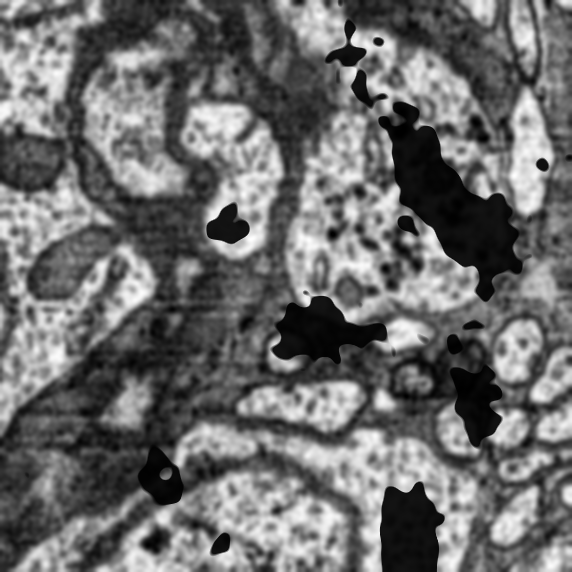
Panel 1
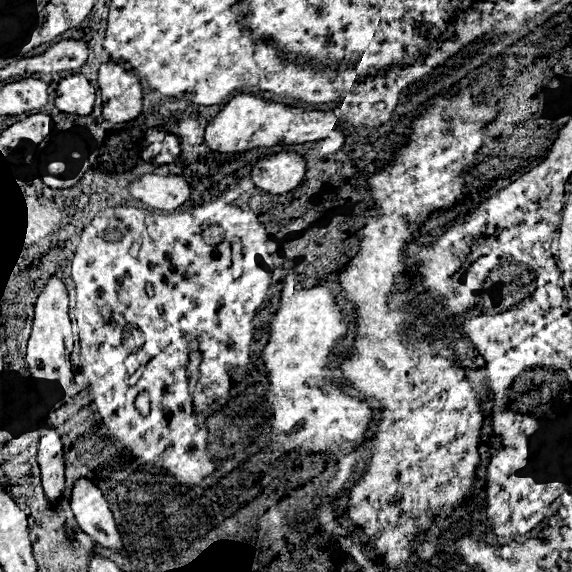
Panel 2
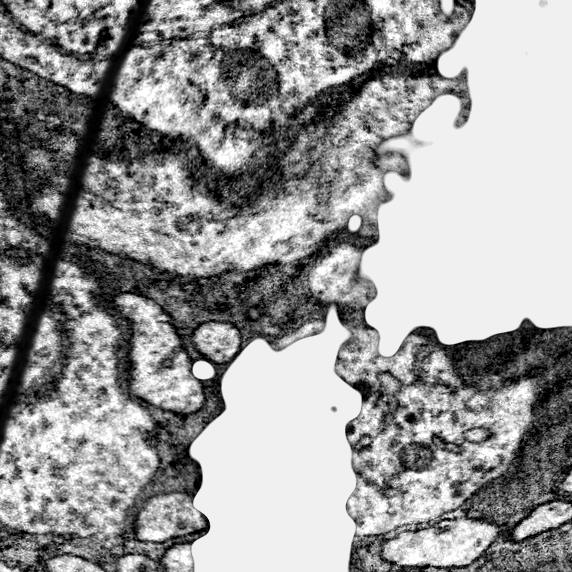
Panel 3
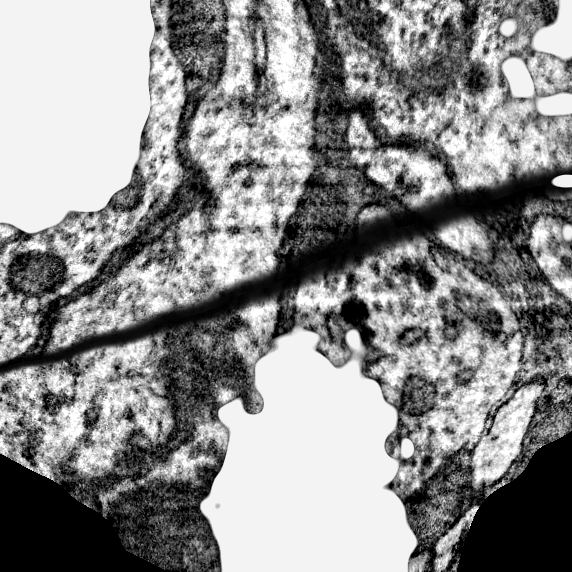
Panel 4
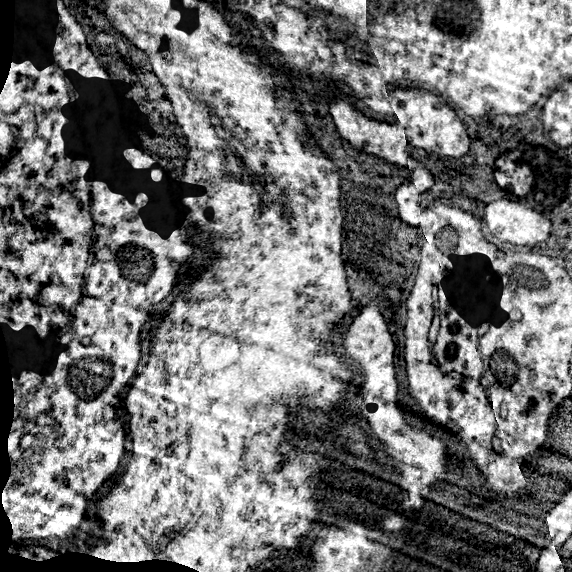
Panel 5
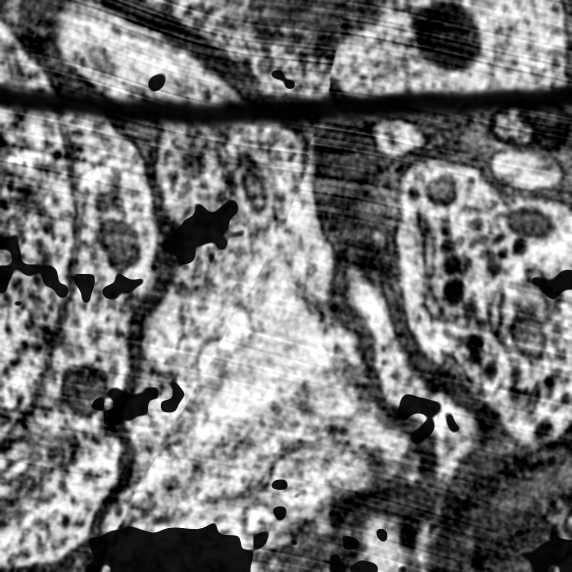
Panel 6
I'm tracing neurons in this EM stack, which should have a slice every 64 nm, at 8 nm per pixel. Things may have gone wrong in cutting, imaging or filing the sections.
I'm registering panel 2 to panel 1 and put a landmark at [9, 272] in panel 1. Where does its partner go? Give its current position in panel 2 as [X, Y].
[555, 289]

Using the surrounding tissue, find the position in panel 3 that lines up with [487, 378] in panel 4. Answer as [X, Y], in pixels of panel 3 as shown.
[379, 511]

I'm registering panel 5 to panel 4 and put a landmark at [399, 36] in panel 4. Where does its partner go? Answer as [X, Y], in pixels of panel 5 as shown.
[352, 31]

